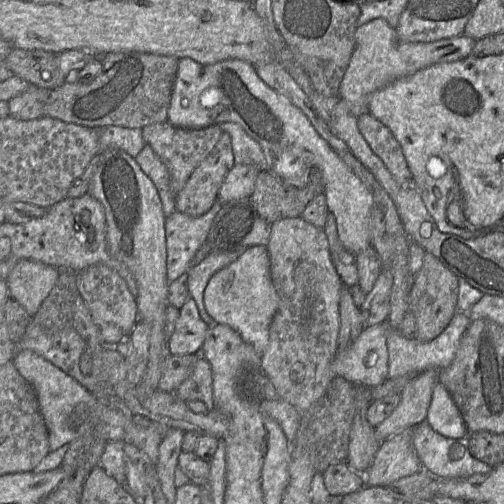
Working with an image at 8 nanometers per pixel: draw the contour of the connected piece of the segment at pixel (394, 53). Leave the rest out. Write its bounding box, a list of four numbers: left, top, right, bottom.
[339,18,477,118]

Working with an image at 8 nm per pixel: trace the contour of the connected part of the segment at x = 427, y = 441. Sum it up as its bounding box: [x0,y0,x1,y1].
[412,420,496,477]

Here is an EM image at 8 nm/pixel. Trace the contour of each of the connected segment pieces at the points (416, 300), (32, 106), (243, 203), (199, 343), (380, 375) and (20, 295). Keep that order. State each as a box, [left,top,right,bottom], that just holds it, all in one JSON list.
[[409,253,458,342],[9,85,50,120],[194,197,271,263],[168,297,209,354],[331,321,388,388],[6,259,61,316]]

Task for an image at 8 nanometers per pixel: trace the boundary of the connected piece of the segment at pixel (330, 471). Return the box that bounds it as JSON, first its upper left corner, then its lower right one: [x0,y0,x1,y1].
[324,460,366,496]

